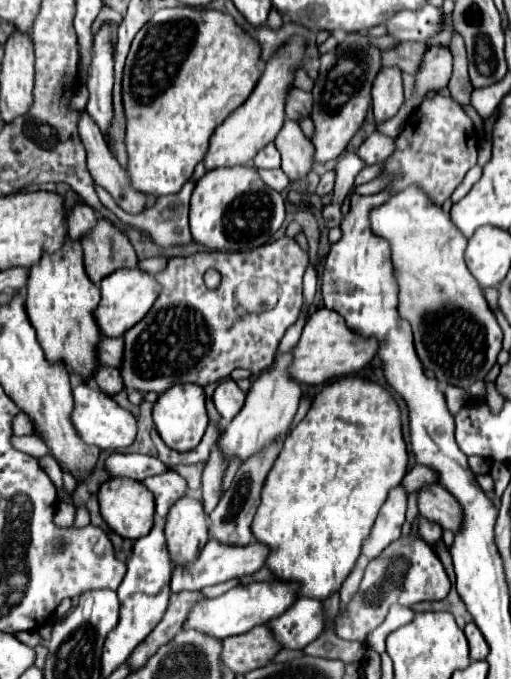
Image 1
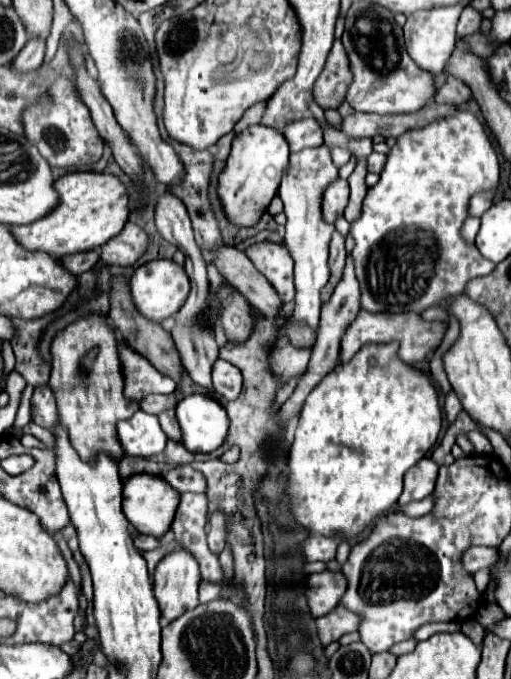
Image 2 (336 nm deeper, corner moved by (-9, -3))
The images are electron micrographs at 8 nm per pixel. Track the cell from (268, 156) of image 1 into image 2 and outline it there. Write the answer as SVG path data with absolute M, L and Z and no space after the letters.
M313 117L289 123L289 127L283 129L283 135L285 135L291 151L301 151L305 147L323 145L323 131Z

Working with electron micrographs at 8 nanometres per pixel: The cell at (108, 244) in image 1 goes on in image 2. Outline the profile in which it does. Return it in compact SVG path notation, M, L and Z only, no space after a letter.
M113 277L113 293L111 293L111 313L109 317L115 321L117 329L121 331L121 335L127 339L127 343L139 351L141 355L145 355L151 365L161 371L163 375L171 377L177 385L181 383L181 377L183 377L183 371L181 371L181 359L177 355L177 347L171 339L171 333L167 333L159 323L155 321L149 321L145 319L133 305L131 301L131 293L129 293L129 287L127 287L127 279L123 277Z

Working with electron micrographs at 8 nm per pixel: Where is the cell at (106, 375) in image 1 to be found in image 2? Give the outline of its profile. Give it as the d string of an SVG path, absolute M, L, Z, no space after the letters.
M171 393L171 395L149 395L145 401L141 401L141 409L145 413L153 413L153 415L159 415L167 409L175 409L177 405L177 395Z

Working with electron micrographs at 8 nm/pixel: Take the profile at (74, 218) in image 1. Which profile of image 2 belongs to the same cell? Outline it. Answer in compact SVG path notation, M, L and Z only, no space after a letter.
M129 221L119 235L109 239L101 247L101 259L107 265L133 267L145 255L147 245L149 245L147 233L139 225Z

